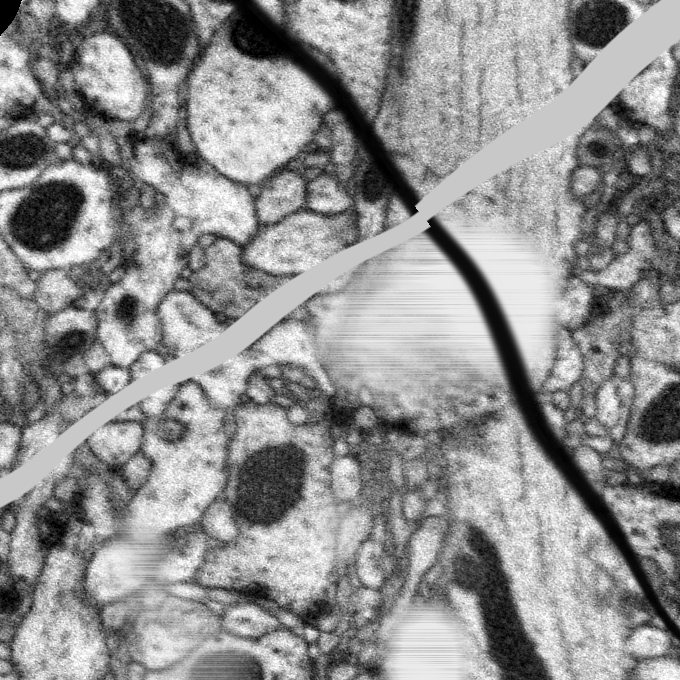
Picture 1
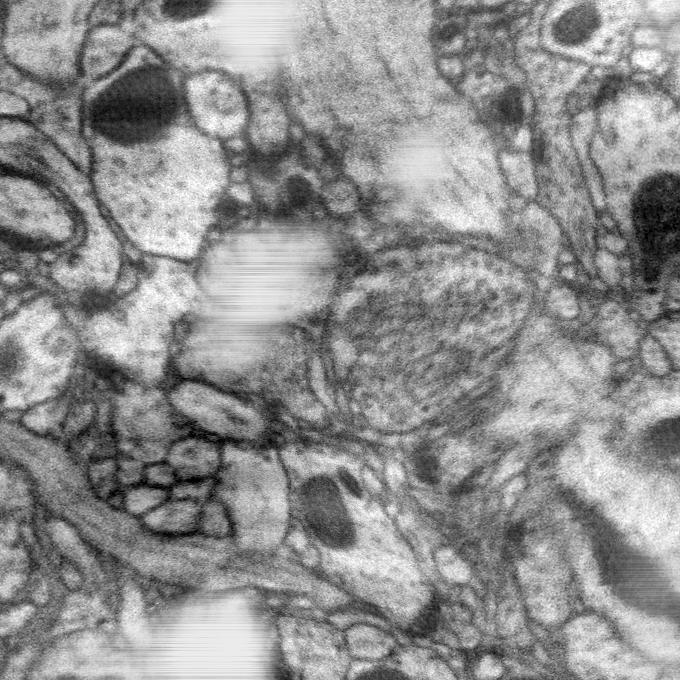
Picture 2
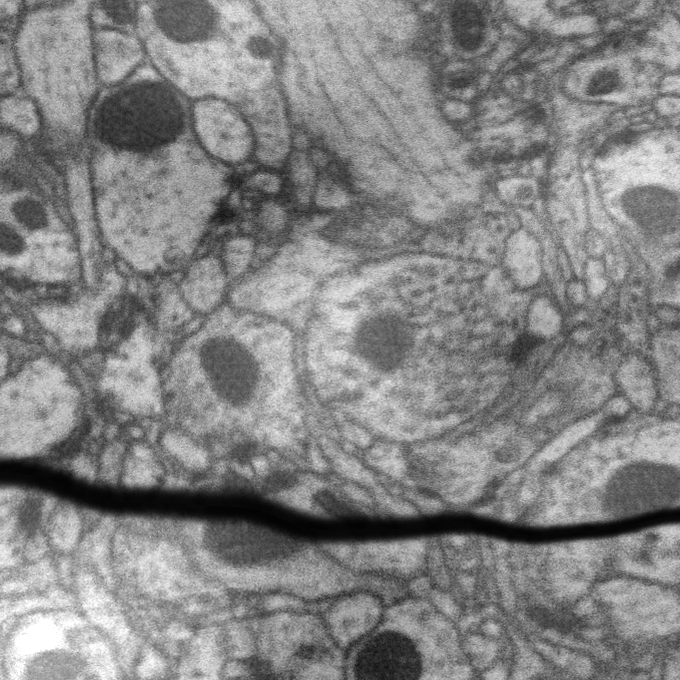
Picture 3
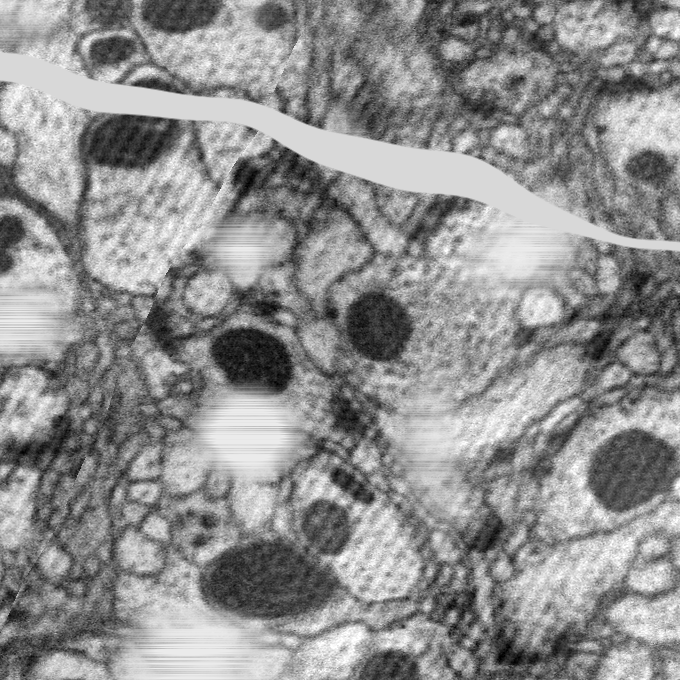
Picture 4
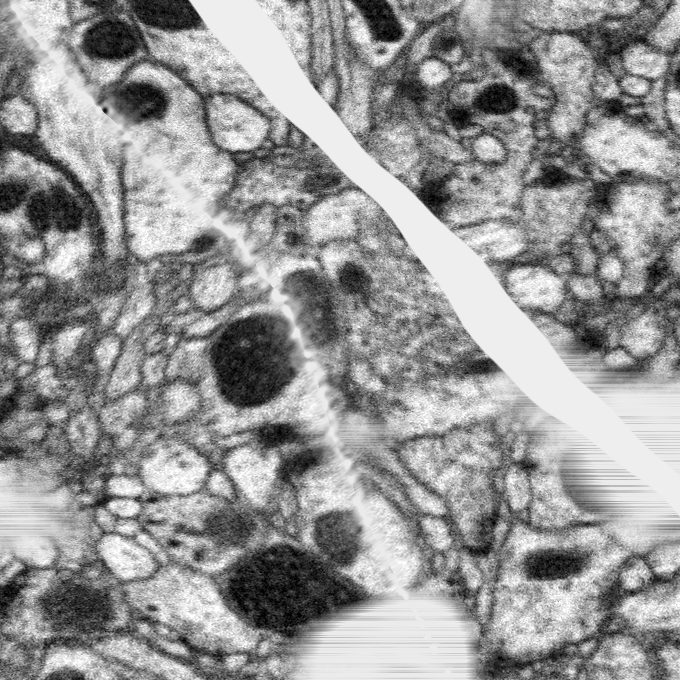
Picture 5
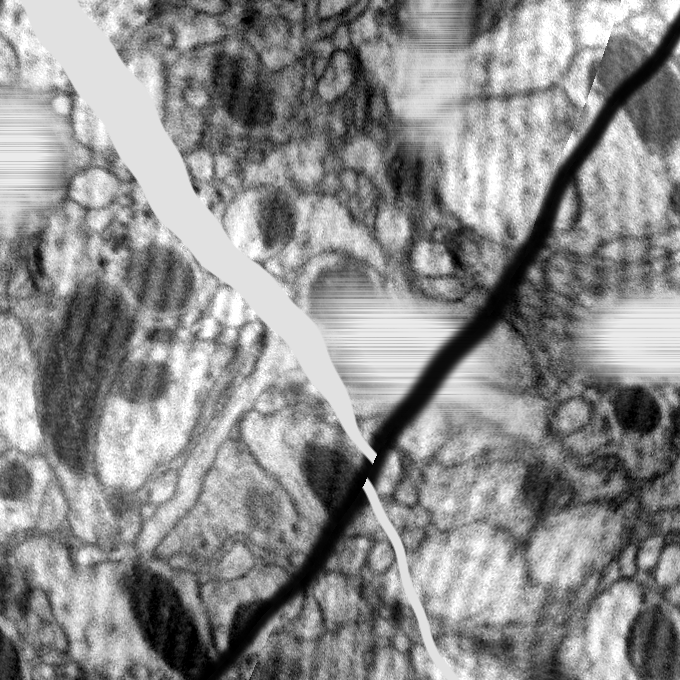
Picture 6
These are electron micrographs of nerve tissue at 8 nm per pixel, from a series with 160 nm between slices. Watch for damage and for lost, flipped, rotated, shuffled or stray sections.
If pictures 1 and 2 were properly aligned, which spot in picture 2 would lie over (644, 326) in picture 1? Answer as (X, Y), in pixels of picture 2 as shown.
(588, 153)

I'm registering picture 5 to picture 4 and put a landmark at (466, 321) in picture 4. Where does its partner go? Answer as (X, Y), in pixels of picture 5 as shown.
(436, 311)

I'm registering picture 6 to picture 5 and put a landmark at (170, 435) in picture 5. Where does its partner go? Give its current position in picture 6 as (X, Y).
(284, 220)

